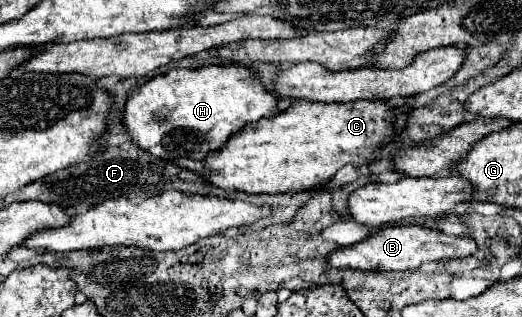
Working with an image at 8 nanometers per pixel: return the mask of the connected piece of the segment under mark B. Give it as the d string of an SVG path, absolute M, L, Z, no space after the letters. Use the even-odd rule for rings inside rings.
M401 225L401 227L381 227L367 241L333 251L329 255L329 265L339 269L361 269L361 271L415 271L423 263L459 259L473 255L475 251L477 243L471 237L445 235L437 229L429 229L423 225Z

